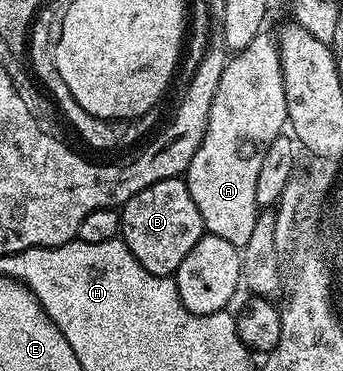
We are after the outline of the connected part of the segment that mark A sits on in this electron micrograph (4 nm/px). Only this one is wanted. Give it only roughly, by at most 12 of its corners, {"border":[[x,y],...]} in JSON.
{"border":[[278,40],[227,61],[184,175],[205,233],[239,248],[287,126]]}

